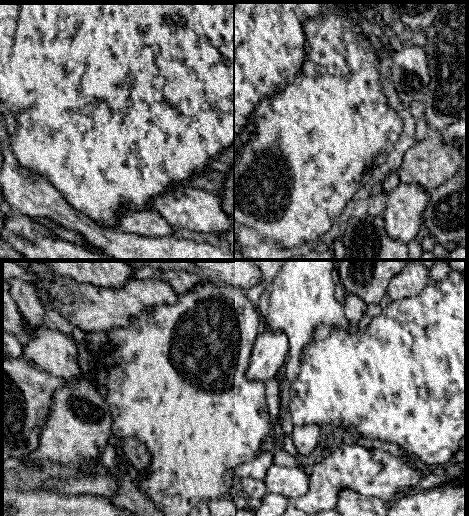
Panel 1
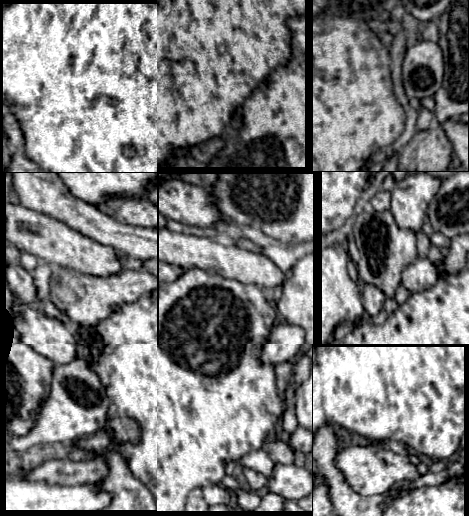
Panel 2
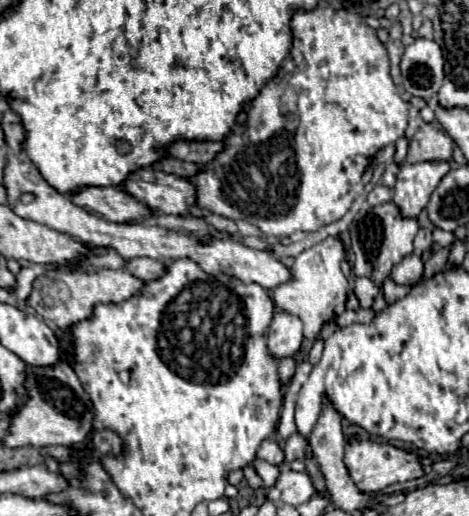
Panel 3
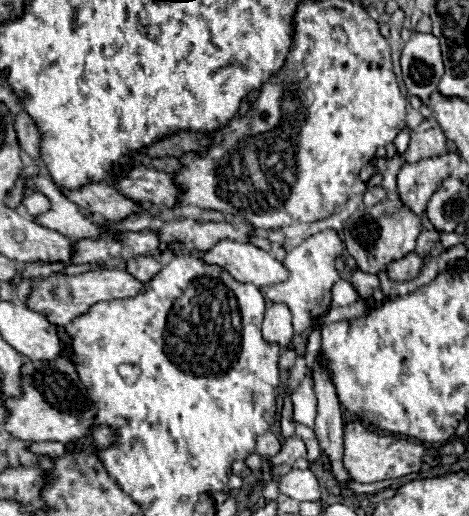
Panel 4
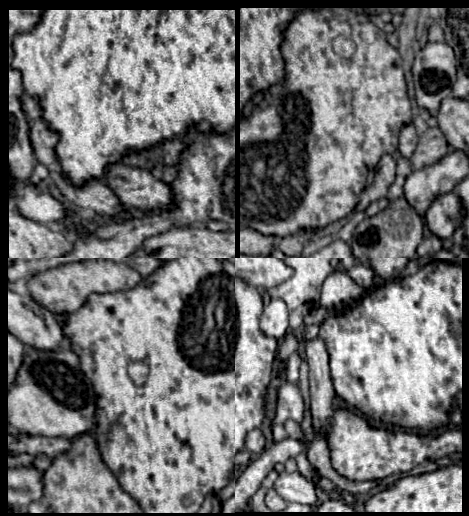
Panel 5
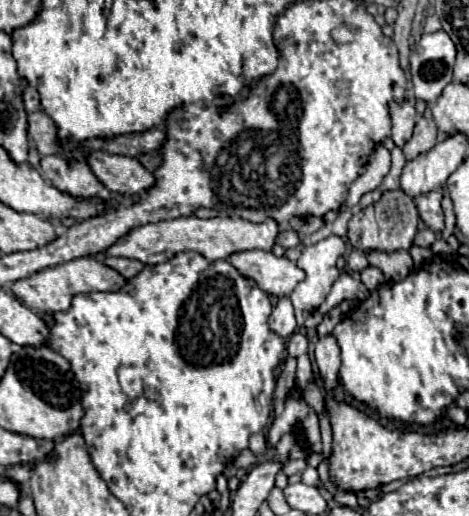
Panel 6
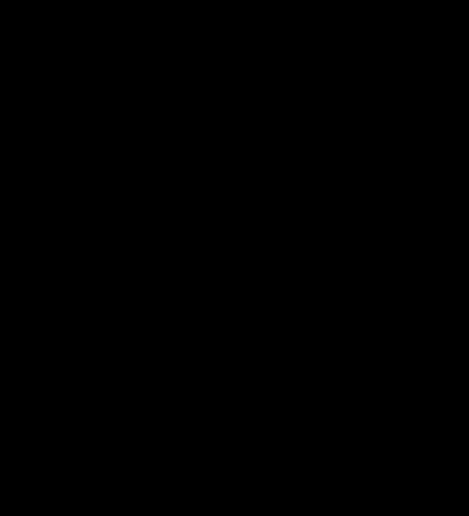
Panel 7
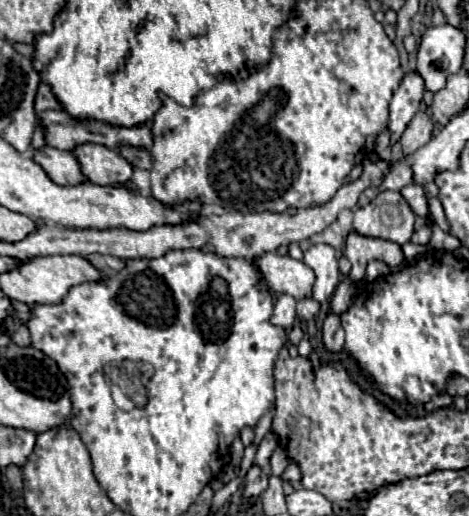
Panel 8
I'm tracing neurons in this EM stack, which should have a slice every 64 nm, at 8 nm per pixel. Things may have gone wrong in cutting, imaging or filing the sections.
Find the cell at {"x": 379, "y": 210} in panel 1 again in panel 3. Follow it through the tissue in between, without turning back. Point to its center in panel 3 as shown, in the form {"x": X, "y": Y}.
{"x": 380, "y": 195}

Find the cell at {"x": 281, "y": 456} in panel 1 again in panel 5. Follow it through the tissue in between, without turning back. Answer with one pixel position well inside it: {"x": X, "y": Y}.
{"x": 255, "y": 443}

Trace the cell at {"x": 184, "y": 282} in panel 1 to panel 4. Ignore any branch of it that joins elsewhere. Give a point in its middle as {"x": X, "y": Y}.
{"x": 145, "y": 270}

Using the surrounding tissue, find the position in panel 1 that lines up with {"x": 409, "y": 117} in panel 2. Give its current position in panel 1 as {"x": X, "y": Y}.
{"x": 406, "y": 120}

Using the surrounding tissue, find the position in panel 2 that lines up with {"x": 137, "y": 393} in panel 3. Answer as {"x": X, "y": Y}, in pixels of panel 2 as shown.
{"x": 143, "y": 378}

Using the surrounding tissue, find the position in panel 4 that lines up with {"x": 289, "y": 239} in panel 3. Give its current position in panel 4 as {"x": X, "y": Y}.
{"x": 280, "y": 236}

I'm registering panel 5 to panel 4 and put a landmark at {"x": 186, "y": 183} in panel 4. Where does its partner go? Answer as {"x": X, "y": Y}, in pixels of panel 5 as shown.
{"x": 193, "y": 195}

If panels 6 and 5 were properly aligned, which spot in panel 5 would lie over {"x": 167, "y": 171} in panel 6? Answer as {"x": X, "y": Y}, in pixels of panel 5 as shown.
{"x": 175, "y": 181}

